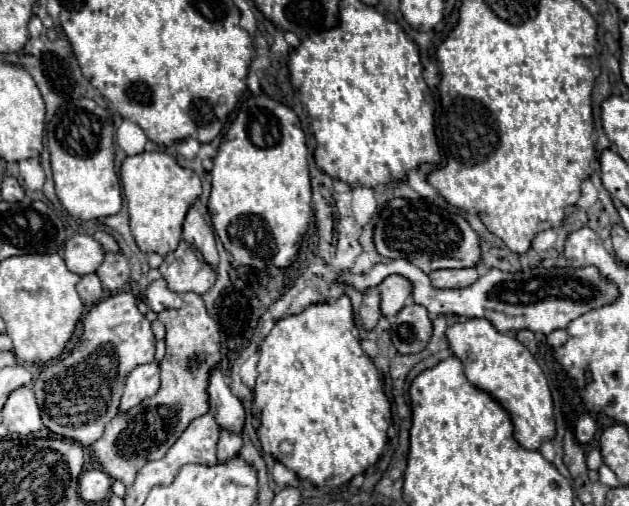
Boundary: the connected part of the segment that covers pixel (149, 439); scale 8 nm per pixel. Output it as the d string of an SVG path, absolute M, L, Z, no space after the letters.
M186 292L182 296L182 306L164 310L158 320L166 326L166 353L160 364L160 390L140 402L136 408L116 414L106 426L100 440L90 448L104 472L122 484L130 486L138 470L150 462L160 460L168 448L182 436L188 424L208 412L208 380L210 372L220 362L220 332L216 320L208 314L200 294Z

